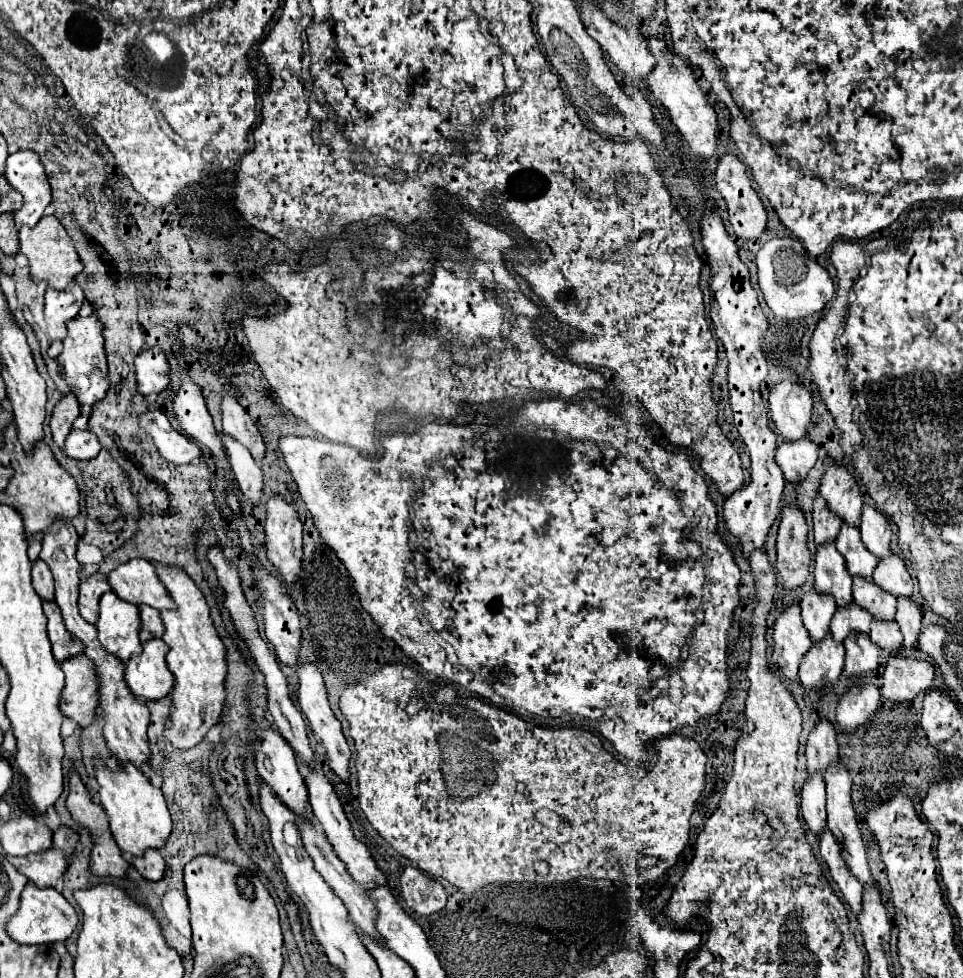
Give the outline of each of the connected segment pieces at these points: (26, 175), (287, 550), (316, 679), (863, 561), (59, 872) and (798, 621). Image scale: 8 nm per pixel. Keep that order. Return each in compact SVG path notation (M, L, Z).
M18 150L8 156L6 164L4 176L24 196L24 206L14 212L14 222L18 228L34 226L42 218L44 208L52 202L52 190L44 164L34 150Z
M280 496L266 502L266 554L282 582L292 586L302 568L302 524L294 508Z
M300 664L298 666L298 678L300 678L300 692L298 692L298 702L300 702L300 710L302 714L308 718L314 736L322 742L324 750L326 750L326 762L328 766L336 772L336 776L348 784L350 782L350 746L342 734L340 722L334 716L328 698L326 698L326 688L324 688L324 680L320 676L320 672L316 670L316 666L312 664Z
M842 522L840 532L836 536L836 548L846 558L848 572L852 576L858 574L864 578L872 578L872 572L876 566L876 556L864 546L864 542L860 538L860 530L856 526Z
M54 848L42 854L28 854L28 856L6 854L6 858L14 864L14 868L20 874L24 874L38 886L56 886L56 882L64 876L64 870L68 866L62 852L56 852Z
M792 602L782 610L782 614L774 622L774 654L770 658L782 670L784 680L798 682L798 668L802 654L812 646L808 630L800 616L800 604Z

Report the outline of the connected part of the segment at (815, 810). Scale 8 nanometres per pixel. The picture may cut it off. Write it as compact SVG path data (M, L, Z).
M820 774L806 778L802 786L800 808L810 830L816 836L820 836L820 828L824 828L826 824L826 792L824 792L824 778Z

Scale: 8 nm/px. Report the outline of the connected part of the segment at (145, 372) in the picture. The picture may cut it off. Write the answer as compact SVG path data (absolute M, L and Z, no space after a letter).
M160 346L140 352L134 360L134 366L140 394L158 394L170 386L170 364Z

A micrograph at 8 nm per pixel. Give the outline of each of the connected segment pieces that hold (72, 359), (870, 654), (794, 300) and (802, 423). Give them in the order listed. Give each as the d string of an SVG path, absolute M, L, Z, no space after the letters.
M96 314L86 316L86 318L76 316L74 320L68 320L68 336L64 338L64 350L58 356L62 374L82 406L84 404L94 406L98 400L102 400L106 396L106 390L110 388L102 328L104 326Z
M850 632L844 640L846 646L846 666L844 674L848 678L864 678L878 668L878 658L880 658L880 648L876 642L870 640L868 634L858 634Z
M772 238L768 240L756 254L758 266L758 284L764 294L768 308L774 316L784 320L798 320L810 316L814 312L822 312L822 308L834 298L834 282L826 268L822 268L816 260L812 260L800 244L798 238Z
M780 380L770 386L770 414L776 432L784 440L800 440L806 436L812 414L812 392L792 380Z

